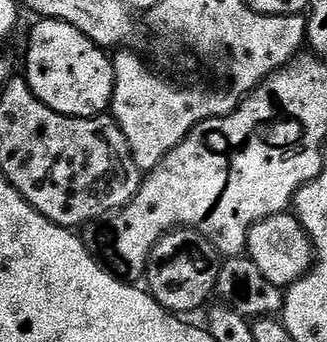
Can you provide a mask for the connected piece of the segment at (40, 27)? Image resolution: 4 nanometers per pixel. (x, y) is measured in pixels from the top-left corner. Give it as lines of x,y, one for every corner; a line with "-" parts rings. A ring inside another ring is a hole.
60,20
34,21
27,36
27,85
57,114
66,116
101,116
111,107
115,75
112,57
85,38
81,30

